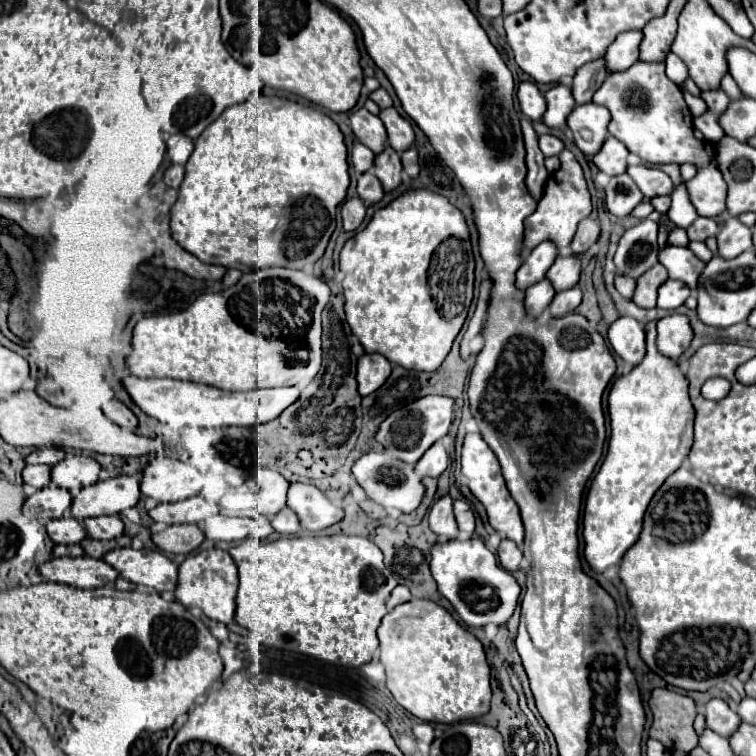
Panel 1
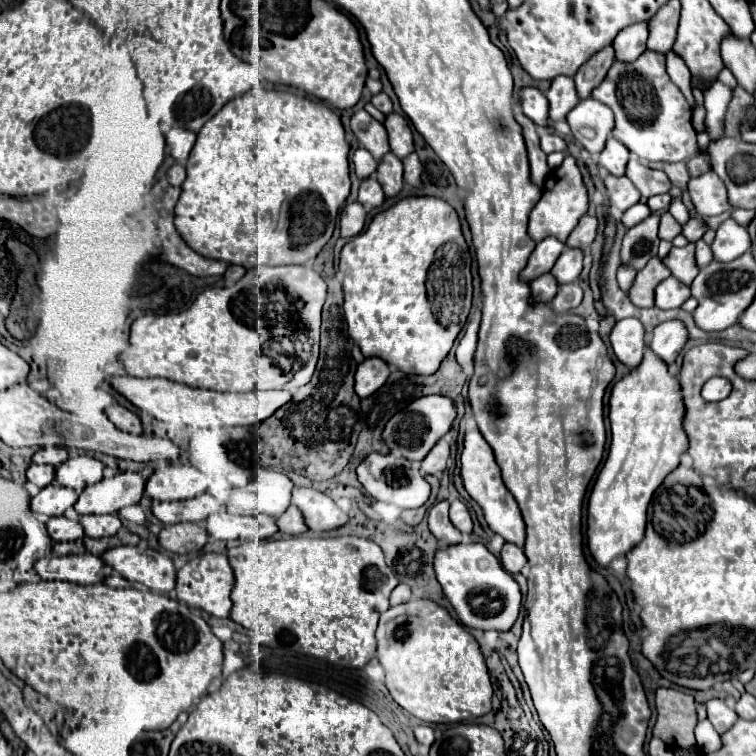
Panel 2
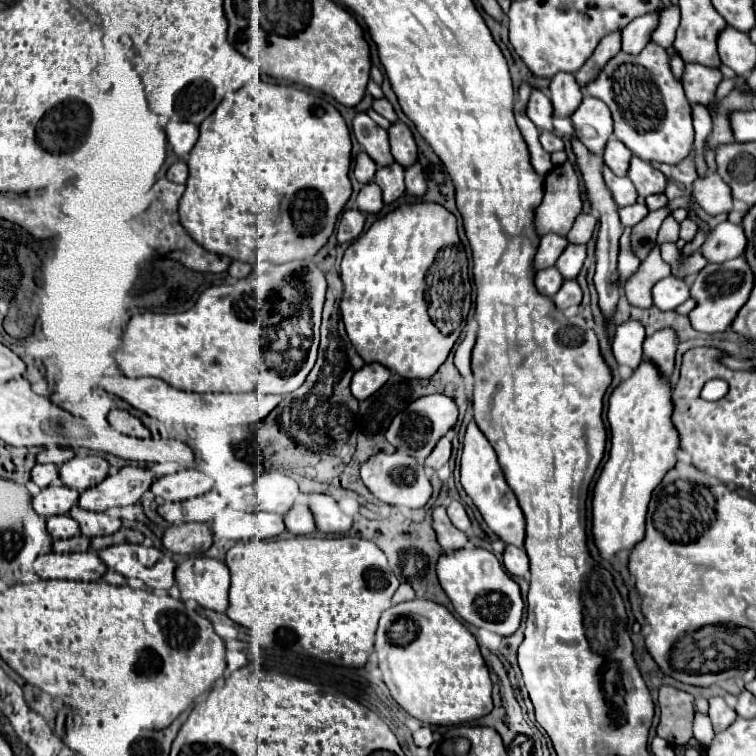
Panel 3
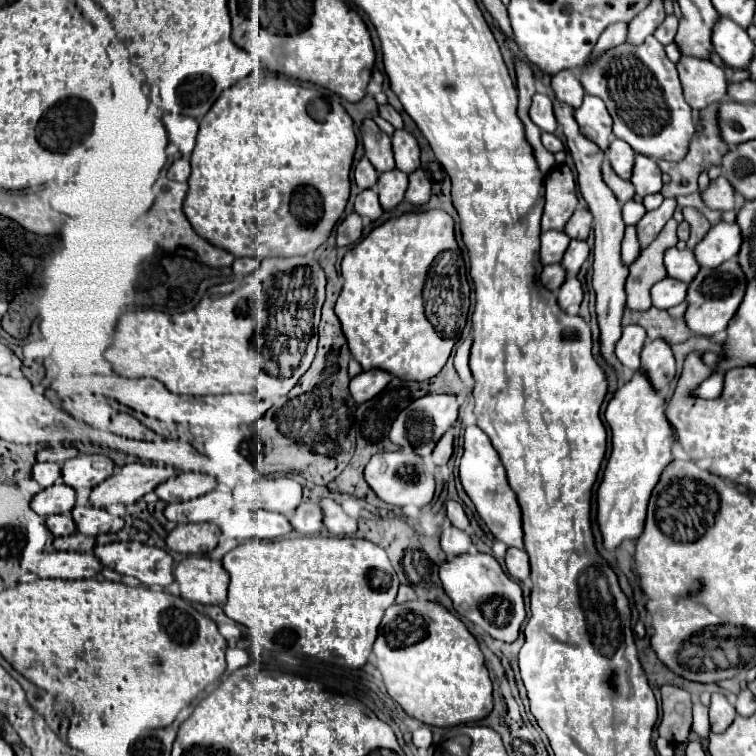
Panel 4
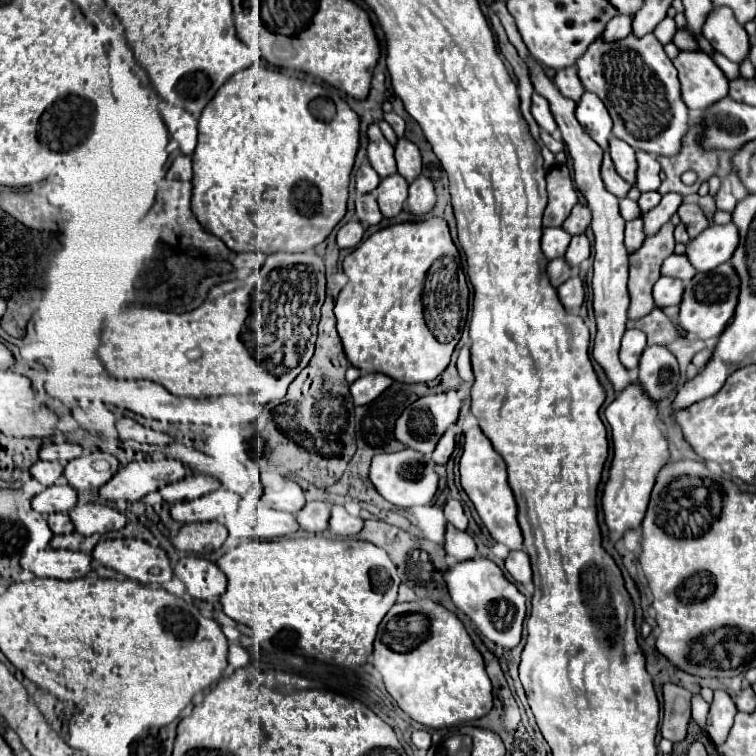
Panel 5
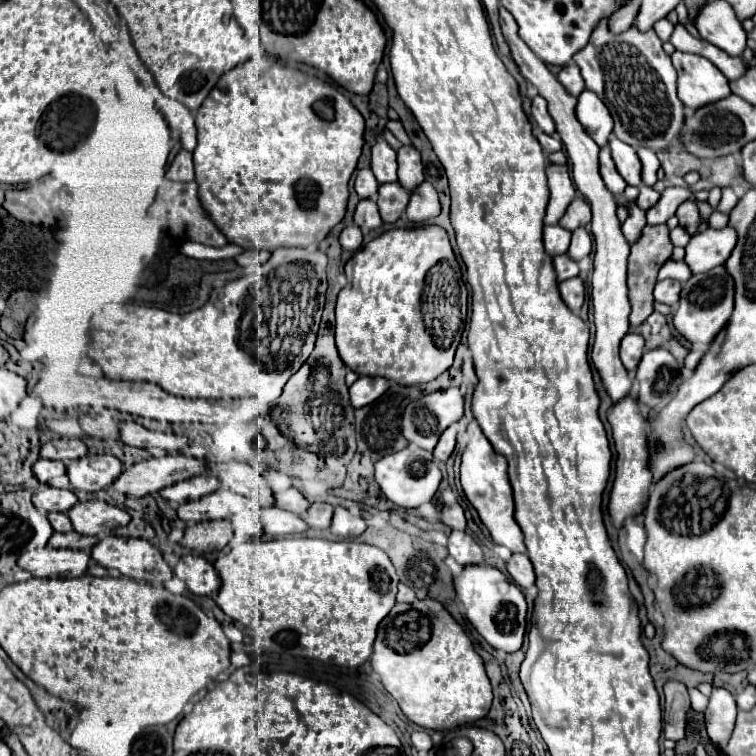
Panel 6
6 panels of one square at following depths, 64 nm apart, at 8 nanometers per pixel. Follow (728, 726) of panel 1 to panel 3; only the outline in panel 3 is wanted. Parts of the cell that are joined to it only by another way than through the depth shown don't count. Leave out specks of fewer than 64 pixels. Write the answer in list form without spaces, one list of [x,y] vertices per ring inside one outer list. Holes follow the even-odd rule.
[[[720,696],[710,698],[710,710],[708,710],[708,714],[710,714],[710,720],[712,720],[714,732],[726,730],[726,728],[736,720],[736,716],[738,716],[738,714],[734,712],[734,708],[730,708],[730,706],[724,702],[724,698],[720,698]]]

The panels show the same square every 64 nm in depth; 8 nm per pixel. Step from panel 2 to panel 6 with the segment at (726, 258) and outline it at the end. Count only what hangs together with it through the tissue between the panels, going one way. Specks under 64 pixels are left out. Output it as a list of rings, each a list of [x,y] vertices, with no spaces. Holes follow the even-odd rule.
[[[728,226],[722,230],[708,228],[692,236],[690,244],[686,246],[684,262],[688,264],[692,274],[708,272],[714,266],[722,266],[734,246],[736,246],[734,228],[728,228]]]

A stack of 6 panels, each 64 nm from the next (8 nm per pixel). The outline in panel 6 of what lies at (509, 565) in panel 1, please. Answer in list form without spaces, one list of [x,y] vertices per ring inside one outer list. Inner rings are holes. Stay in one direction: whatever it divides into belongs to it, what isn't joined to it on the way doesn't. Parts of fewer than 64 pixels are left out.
[[[512,554],[510,562],[508,562],[508,572],[520,588],[534,586],[534,568],[526,554]]]

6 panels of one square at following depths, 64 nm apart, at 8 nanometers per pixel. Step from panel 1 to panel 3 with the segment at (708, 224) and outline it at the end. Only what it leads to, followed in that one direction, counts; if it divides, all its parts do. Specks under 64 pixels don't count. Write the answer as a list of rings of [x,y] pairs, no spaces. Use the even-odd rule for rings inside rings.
[[[686,218],[686,220],[680,224],[680,238],[682,238],[682,240],[686,240],[686,242],[690,242],[690,240],[694,238],[696,230],[698,230],[696,222],[694,222],[694,220],[690,220],[690,218]]]

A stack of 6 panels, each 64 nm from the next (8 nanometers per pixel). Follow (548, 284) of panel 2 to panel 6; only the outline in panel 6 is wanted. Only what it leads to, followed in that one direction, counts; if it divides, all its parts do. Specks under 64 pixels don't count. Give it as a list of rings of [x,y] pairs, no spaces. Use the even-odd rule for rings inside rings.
[[[568,254],[554,256],[554,268],[556,268],[556,274],[558,274],[558,282],[568,280],[568,278],[574,278],[580,272],[576,260],[572,260]]]

